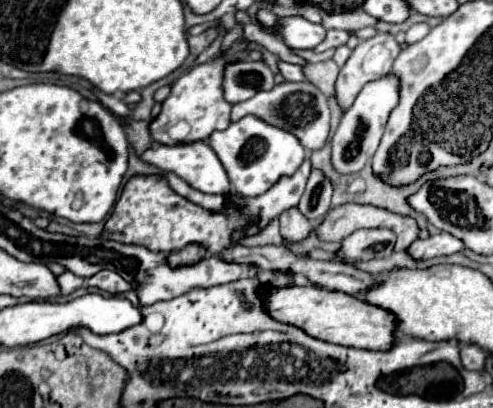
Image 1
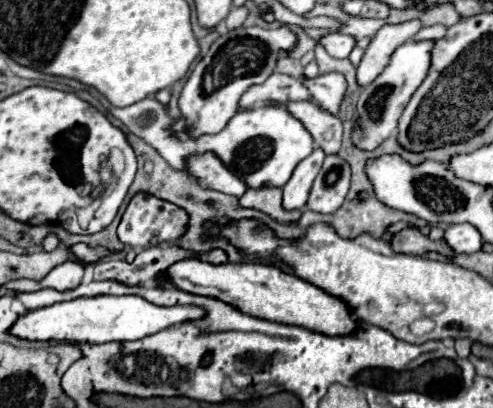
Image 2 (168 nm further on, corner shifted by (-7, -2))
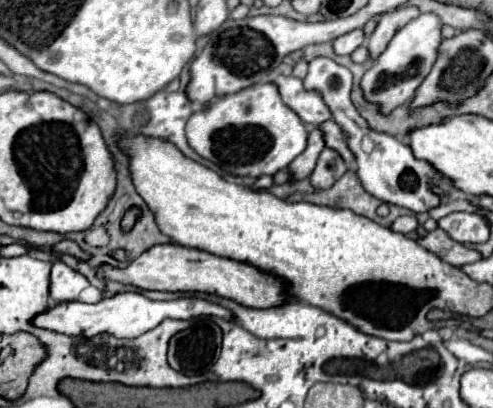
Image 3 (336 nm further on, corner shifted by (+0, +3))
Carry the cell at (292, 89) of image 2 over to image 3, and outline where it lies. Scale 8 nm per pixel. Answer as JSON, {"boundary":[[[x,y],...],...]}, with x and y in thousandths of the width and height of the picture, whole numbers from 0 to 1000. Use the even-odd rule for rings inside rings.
{"boundary":[[[562,186],[554,201],[566,211],[574,250],[631,314],[671,294],[671,270],[655,250],[651,230],[615,216],[615,196],[598,186]]]}

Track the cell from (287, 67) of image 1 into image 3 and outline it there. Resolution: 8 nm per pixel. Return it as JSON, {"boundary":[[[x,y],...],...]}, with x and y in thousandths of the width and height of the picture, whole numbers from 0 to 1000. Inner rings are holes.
{"boundary":[[[655,137],[635,142],[627,152],[627,172],[619,186],[619,216],[639,221],[655,235],[659,255],[667,260],[675,279],[675,294],[704,328],[704,353],[724,387],[724,431],[736,461],[753,480],[785,500],[830,510],[834,520],[866,520],[870,510],[890,505],[895,485],[878,475],[870,456],[882,436],[895,436],[895,426],[882,422],[866,397],[854,397],[850,387],[842,387],[834,363],[813,338],[748,314],[744,294],[724,275],[724,265],[712,250],[712,211],[716,211],[716,186],[700,162],[675,152],[671,142],[655,142]]]}

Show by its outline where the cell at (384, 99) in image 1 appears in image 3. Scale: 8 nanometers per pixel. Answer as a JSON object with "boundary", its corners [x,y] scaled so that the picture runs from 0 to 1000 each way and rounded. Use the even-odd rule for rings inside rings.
{"boundary":[[[878,29],[850,34],[797,88],[785,123],[740,176],[732,196],[736,230],[748,250],[765,250],[777,279],[789,279],[801,260],[813,260],[842,235],[846,211],[866,191],[878,152],[886,147],[886,123],[899,103],[895,69],[899,69],[899,54],[895,44],[886,44],[886,34]]]}

